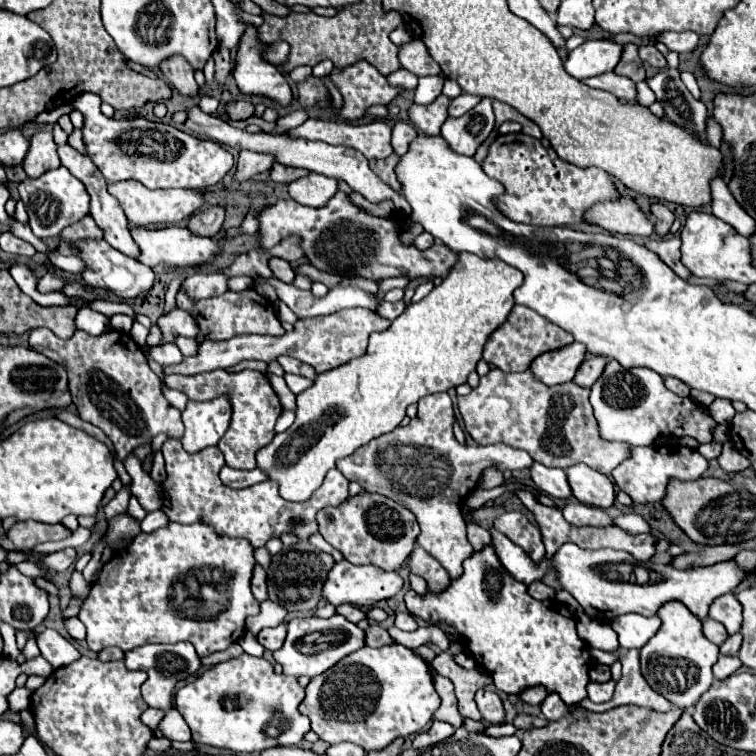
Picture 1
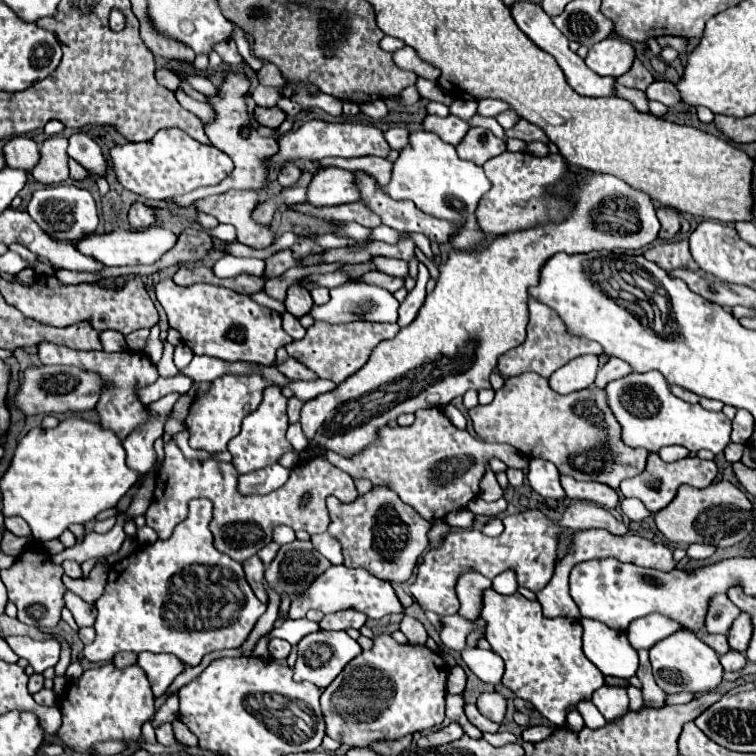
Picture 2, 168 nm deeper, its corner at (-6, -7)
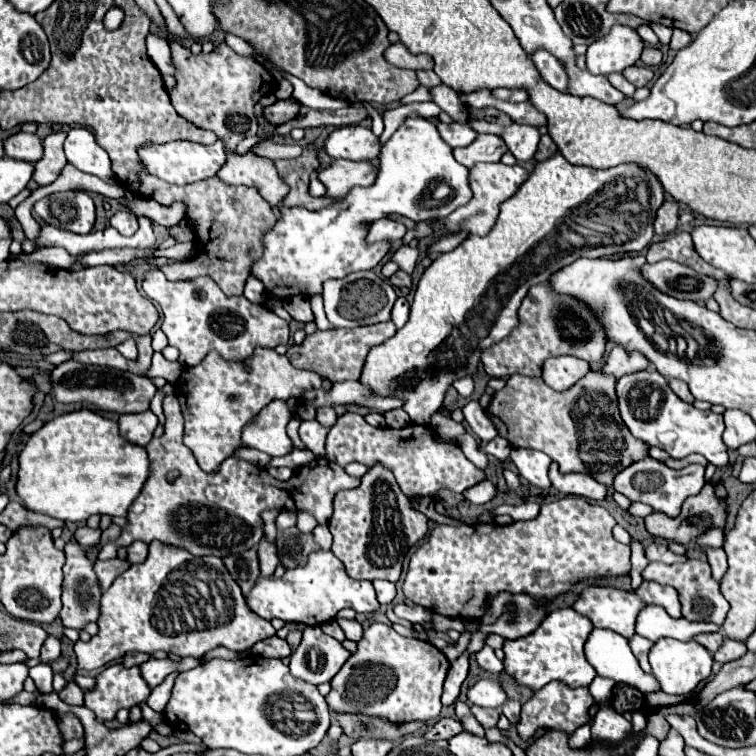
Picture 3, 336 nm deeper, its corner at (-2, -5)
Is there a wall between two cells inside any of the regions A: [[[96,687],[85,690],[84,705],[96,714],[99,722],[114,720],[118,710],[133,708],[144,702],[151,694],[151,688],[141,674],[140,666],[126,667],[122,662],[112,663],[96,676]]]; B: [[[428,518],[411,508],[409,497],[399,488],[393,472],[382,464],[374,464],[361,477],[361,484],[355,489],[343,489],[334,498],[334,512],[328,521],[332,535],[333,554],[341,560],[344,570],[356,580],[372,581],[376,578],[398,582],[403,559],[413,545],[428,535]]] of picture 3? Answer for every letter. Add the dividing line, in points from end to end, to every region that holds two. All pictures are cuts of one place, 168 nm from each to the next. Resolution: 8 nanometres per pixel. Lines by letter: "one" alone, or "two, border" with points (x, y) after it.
A: one
B: one

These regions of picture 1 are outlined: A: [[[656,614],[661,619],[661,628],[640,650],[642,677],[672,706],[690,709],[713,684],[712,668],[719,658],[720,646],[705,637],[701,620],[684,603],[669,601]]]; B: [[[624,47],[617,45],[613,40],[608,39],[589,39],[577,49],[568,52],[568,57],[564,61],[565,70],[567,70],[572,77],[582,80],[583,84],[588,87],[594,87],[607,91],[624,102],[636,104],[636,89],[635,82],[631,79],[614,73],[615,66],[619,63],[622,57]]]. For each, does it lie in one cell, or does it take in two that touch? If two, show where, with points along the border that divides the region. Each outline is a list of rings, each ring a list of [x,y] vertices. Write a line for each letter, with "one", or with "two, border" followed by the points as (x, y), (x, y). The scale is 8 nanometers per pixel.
A: one
B: two, border (613, 71), (610, 70), (581, 79)

